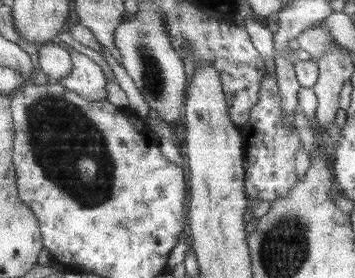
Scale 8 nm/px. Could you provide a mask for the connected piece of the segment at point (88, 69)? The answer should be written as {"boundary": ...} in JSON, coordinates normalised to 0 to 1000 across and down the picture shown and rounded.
{"boundary":[[[197,176],[208,227],[208,252],[197,277],[175,288],[197,327],[211,327],[225,342],[242,345],[251,360],[299,360],[299,270],[287,255],[287,241],[259,219],[248,198],[223,191],[208,176]]]}

